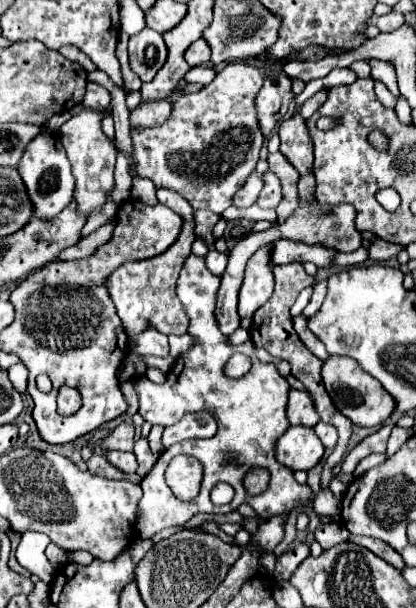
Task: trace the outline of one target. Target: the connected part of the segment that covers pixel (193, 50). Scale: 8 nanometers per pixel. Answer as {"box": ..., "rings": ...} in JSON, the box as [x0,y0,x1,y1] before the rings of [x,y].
{"box":[185,39,211,67],"rings":[[[197,39],[195,43],[191,43],[191,45],[187,47],[187,51],[185,51],[185,59],[187,59],[187,63],[189,63],[191,67],[197,67],[197,65],[207,63],[209,57],[211,57],[209,45],[207,45],[207,41],[203,41],[203,39]]]}

